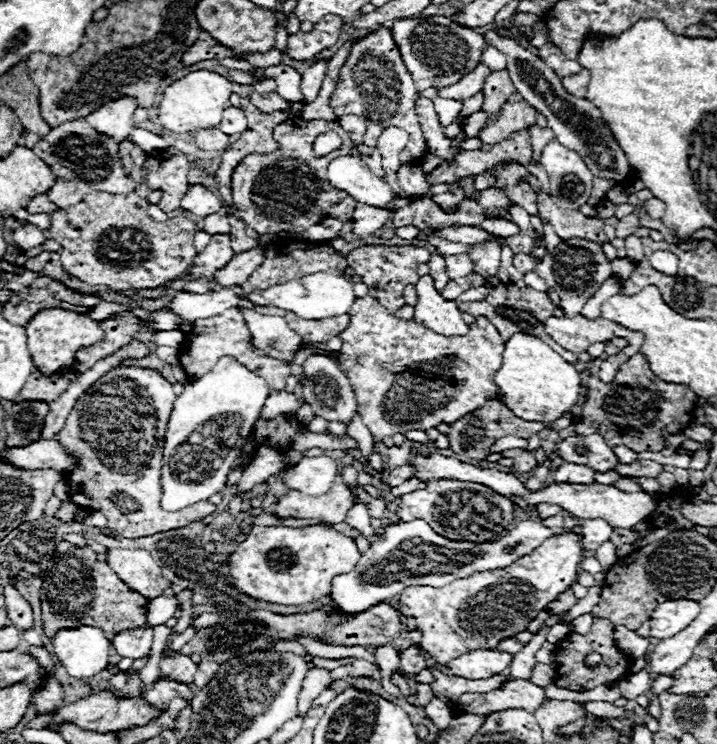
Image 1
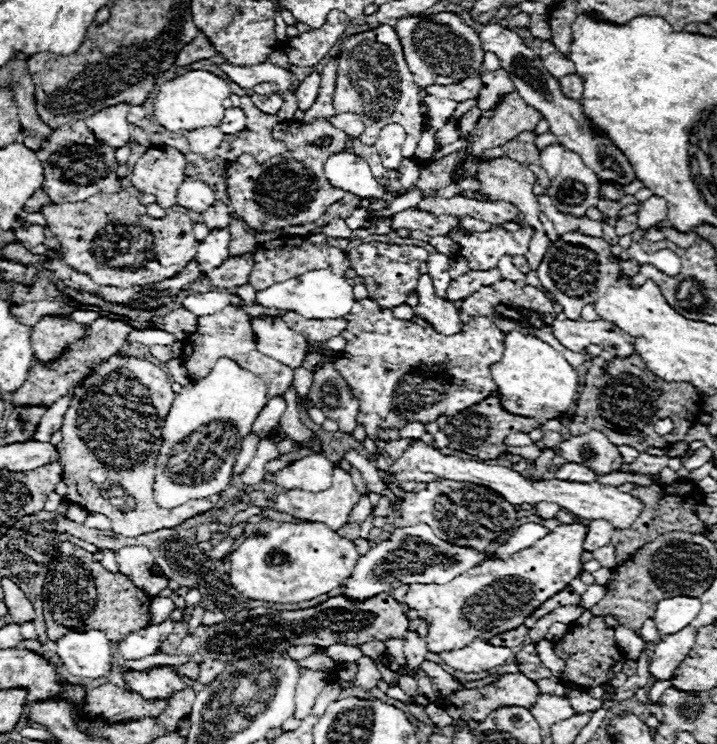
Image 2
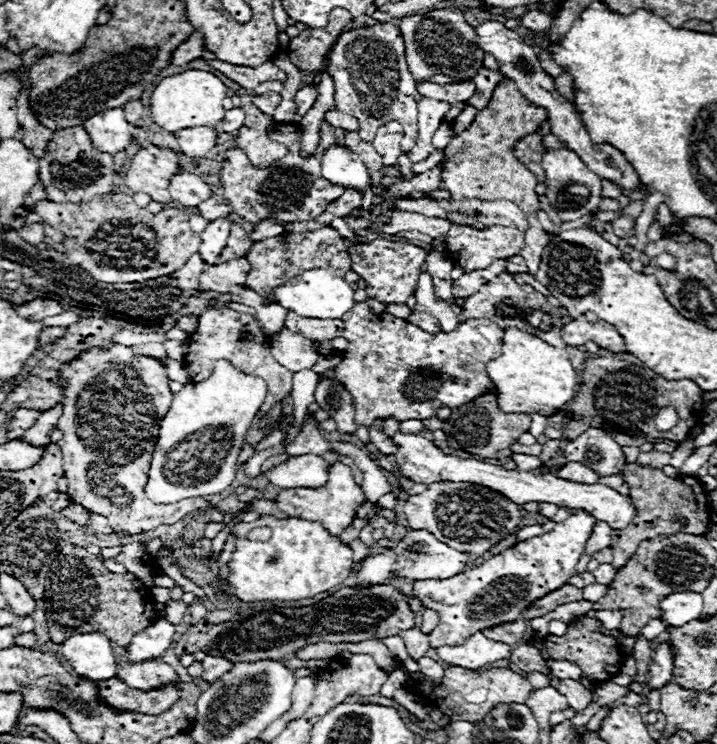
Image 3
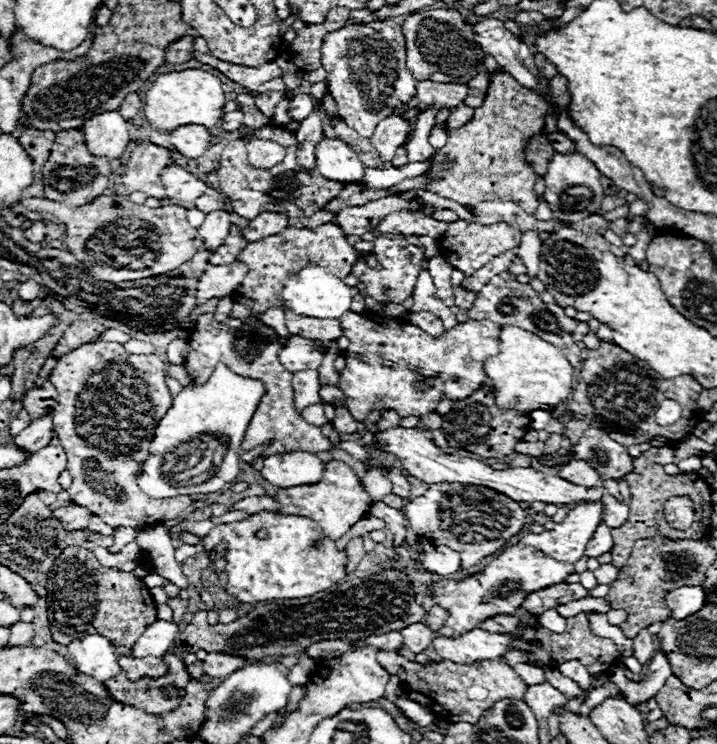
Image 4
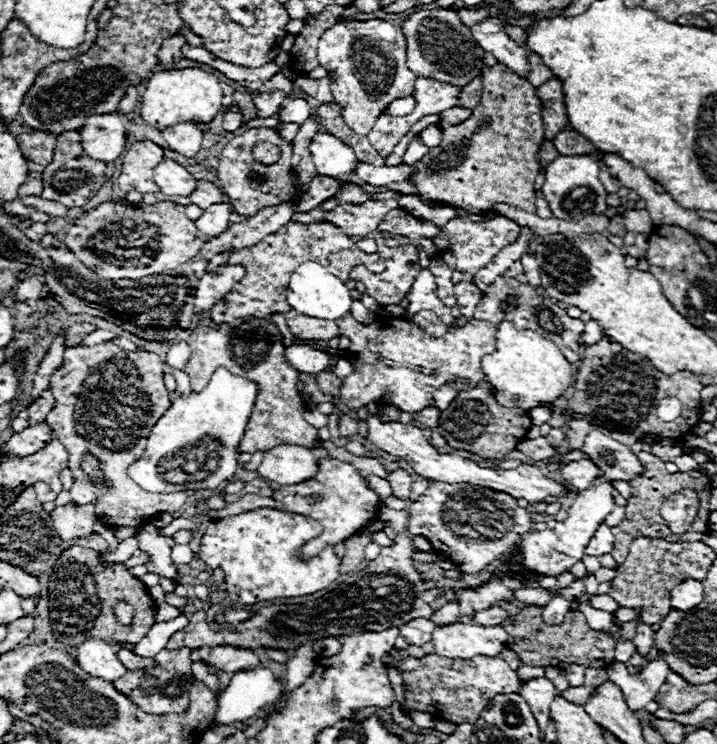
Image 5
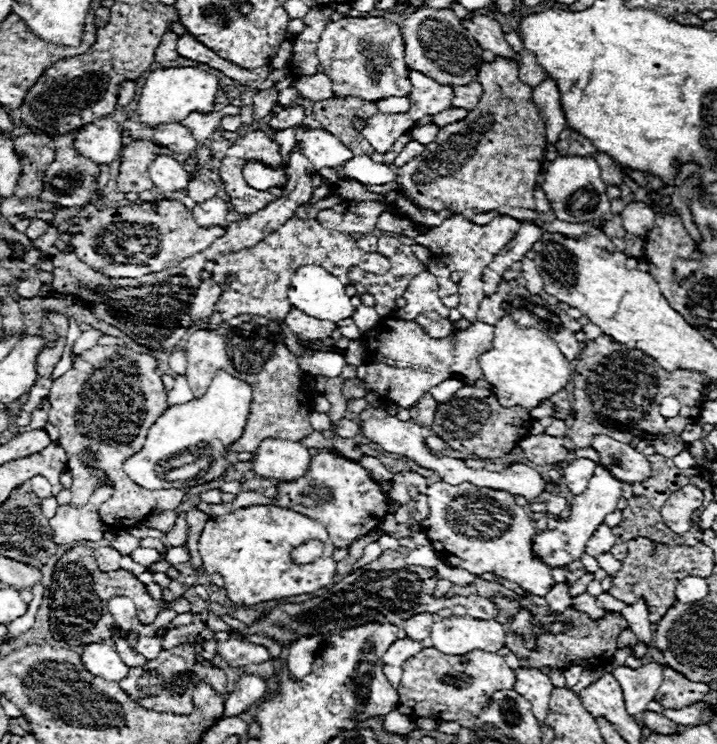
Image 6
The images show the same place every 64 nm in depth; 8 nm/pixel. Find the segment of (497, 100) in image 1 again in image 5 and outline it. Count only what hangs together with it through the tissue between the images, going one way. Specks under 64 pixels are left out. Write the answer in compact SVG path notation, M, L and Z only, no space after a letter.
M478 76L478 78L474 78L470 84L466 84L462 88L462 98L458 100L458 104L464 106L464 108L474 108L480 102L480 98L482 98L482 90L484 90L482 78Z

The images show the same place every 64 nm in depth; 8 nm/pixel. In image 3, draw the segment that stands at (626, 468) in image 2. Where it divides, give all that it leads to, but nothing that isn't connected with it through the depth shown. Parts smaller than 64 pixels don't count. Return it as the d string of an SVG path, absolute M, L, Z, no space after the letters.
M642 452L636 460L636 464L640 466L650 466L650 468L662 468L666 464L670 464L670 454L664 454L664 452Z

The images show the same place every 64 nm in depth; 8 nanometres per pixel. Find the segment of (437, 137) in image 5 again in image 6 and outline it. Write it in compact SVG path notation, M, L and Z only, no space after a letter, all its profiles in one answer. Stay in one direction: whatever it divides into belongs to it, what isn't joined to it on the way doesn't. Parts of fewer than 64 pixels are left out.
M428 124L428 126L422 126L422 128L414 128L412 130L412 138L420 144L430 144L436 140L436 134L438 134L438 126L436 124Z

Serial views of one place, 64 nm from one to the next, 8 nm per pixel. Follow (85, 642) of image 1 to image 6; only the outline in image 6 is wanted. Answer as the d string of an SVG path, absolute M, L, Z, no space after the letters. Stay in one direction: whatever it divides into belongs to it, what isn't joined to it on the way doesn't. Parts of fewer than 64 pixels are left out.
M92 642L86 644L82 650L82 664L88 672L92 672L94 676L102 676L106 680L122 680L128 674L128 666L120 660L118 652L104 644L104 642Z

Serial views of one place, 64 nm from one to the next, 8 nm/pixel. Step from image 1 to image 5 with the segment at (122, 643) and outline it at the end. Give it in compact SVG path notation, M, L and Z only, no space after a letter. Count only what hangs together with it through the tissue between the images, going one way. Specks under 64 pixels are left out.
M180 614L170 622L156 622L148 630L148 634L138 644L134 644L134 654L144 656L144 658L154 658L160 650L166 648L170 636L182 628L182 620L187 621L184 614Z

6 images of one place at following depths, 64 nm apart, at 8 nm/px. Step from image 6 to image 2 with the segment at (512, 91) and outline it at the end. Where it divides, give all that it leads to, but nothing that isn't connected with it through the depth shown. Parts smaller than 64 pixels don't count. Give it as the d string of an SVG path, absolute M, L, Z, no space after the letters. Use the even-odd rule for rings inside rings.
M512 92L498 108L494 108L494 112L482 112L474 132L464 136L470 142L466 152L480 156L486 148L496 148L520 132L532 132L540 120L542 114L530 108L518 92ZM502 156L498 160L482 164L476 178L480 180L480 194L490 196L492 200L506 200L514 204L535 230L543 229L539 220L538 198L532 192L536 176L524 164L506 160Z

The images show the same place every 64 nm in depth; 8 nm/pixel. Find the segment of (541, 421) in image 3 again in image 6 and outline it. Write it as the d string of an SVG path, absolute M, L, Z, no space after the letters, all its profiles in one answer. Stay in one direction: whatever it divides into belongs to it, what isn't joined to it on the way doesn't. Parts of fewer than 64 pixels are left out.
M544 400L542 404L538 404L538 406L530 412L532 420L540 420L540 418L544 418L544 416L552 416L552 414L554 414L554 404L552 404L550 400Z

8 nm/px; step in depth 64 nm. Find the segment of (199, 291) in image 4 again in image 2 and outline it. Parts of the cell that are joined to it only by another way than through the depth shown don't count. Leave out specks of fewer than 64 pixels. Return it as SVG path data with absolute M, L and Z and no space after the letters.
M254 254L232 256L230 260L226 260L226 264L222 264L222 268L214 268L214 272L208 272L206 278L212 286L228 290L232 286L246 284L252 268L254 268Z

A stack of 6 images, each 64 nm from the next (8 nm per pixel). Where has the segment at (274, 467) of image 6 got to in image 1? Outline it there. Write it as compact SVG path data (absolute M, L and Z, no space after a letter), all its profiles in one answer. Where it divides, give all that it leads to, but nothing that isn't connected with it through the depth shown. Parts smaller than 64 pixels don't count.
M304 456L298 464L284 470L284 482L288 488L302 494L322 496L332 488L336 474L340 474L340 468L330 456Z

